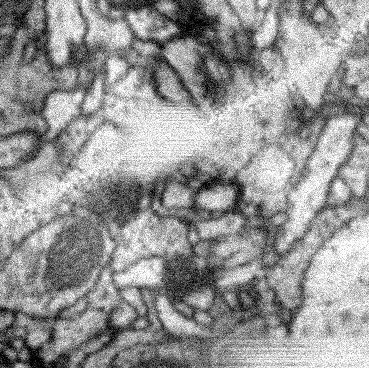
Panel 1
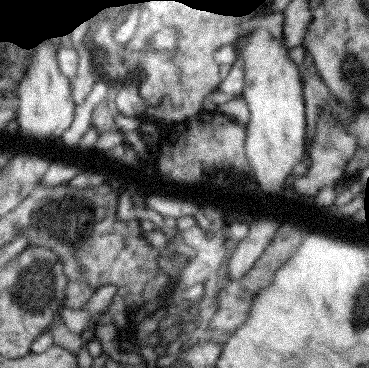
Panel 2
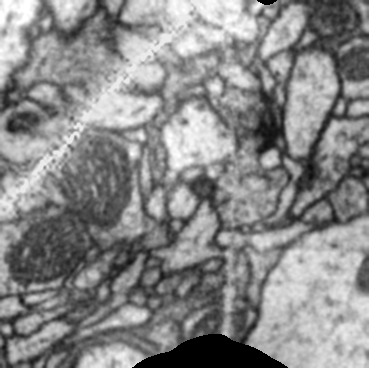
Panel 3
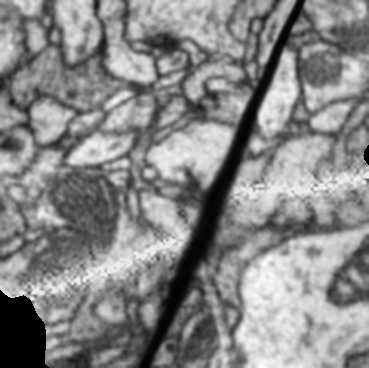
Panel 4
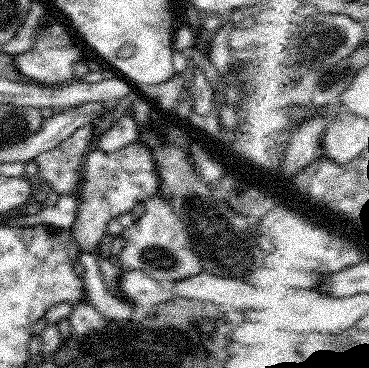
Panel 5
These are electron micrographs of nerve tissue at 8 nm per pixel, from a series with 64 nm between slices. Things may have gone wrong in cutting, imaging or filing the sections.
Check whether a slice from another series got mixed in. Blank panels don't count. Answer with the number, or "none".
5

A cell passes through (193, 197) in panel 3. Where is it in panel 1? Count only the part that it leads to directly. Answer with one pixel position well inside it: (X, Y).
(176, 196)

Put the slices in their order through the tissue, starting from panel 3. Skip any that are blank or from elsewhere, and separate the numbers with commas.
3, 4, 1, 2

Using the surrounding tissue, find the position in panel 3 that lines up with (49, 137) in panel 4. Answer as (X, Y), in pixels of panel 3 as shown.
(54, 120)

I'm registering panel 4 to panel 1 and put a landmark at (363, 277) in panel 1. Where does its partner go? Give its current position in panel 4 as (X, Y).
(304, 296)

